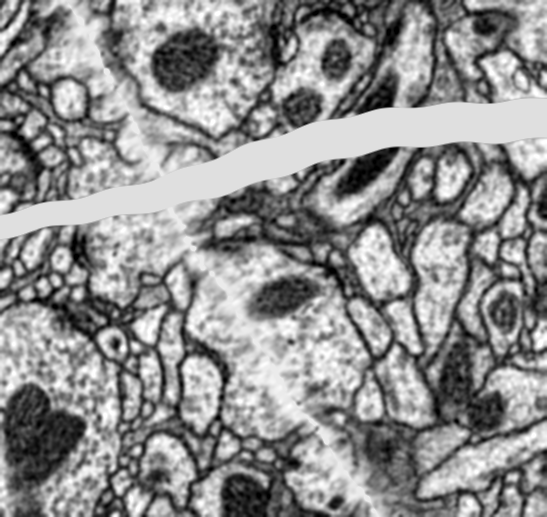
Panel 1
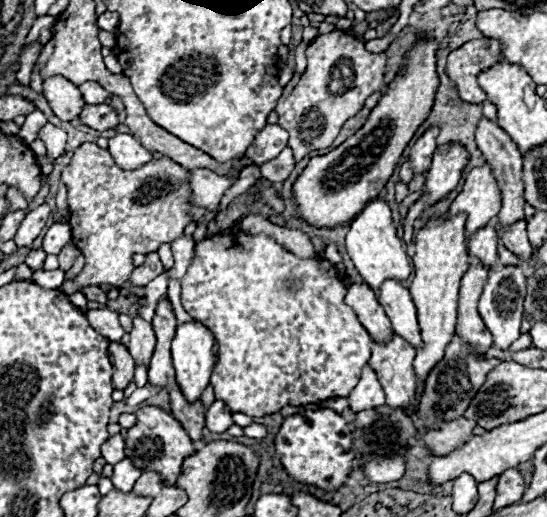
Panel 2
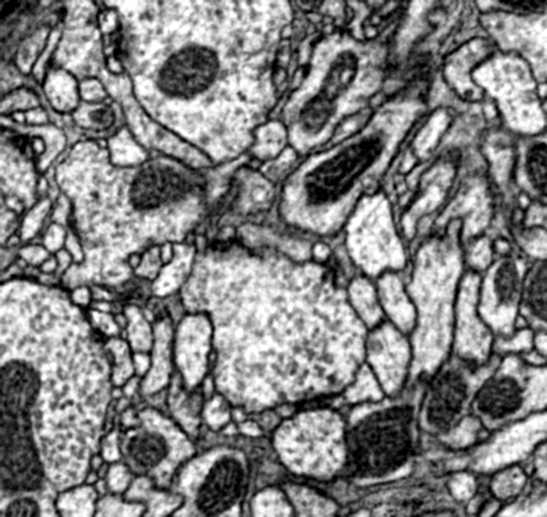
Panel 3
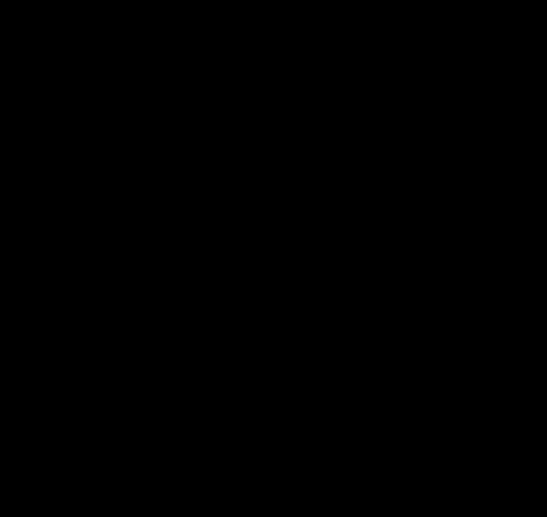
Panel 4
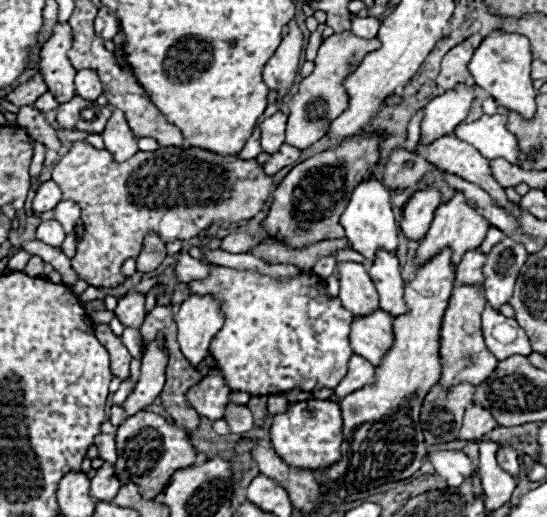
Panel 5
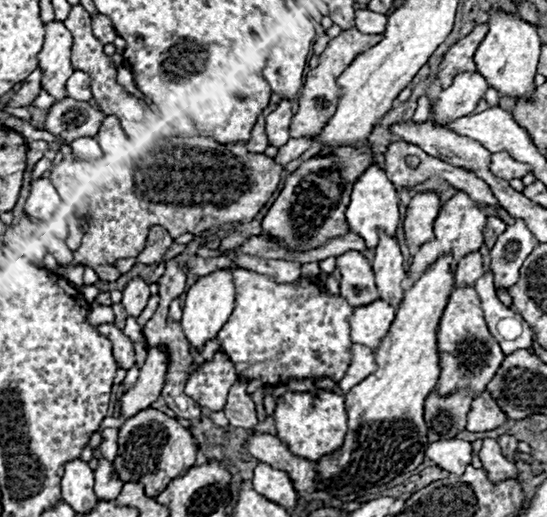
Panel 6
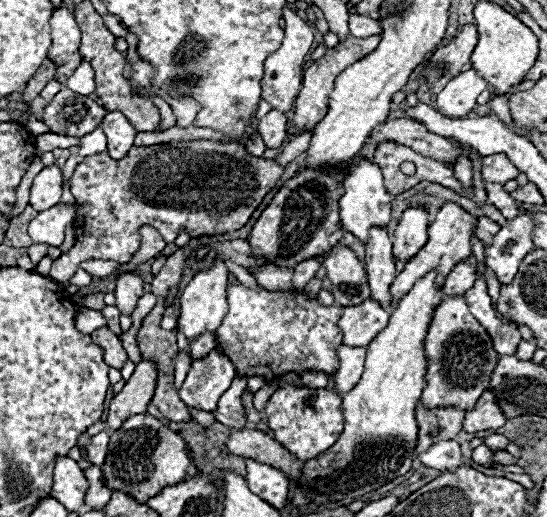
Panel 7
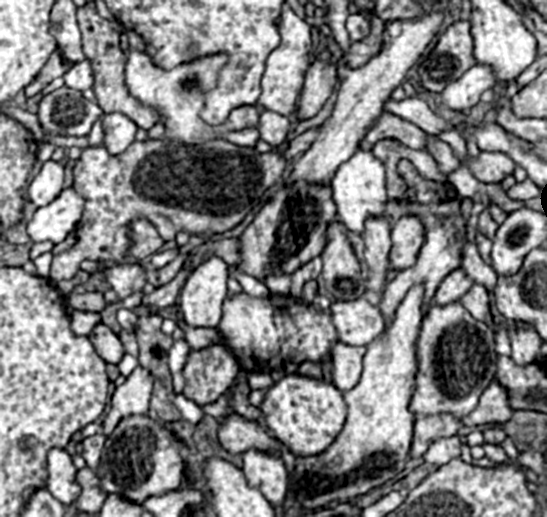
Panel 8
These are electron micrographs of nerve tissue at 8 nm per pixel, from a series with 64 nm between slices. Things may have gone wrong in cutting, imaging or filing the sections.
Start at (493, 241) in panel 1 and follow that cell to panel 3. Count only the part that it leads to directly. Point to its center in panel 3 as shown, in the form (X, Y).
(480, 253)

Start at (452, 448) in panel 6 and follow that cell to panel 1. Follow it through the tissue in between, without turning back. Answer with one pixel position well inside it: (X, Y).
(469, 513)

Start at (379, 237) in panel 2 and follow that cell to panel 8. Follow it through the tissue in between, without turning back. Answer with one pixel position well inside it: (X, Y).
(360, 191)

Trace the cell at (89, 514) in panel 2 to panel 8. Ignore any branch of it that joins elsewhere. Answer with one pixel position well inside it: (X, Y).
(63, 483)

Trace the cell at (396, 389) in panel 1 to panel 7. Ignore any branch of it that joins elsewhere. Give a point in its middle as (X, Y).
(361, 324)

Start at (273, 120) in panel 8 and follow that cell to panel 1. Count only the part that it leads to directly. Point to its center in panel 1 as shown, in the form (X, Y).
(264, 117)

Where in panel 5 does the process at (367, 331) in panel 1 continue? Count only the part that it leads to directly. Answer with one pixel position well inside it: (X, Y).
(358, 293)

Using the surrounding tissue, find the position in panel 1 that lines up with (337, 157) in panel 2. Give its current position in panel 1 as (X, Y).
(338, 171)

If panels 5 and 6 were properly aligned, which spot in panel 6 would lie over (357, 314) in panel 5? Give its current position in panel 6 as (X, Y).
(362, 310)

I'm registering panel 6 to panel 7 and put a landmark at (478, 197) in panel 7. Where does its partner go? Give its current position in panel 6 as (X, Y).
(483, 193)

